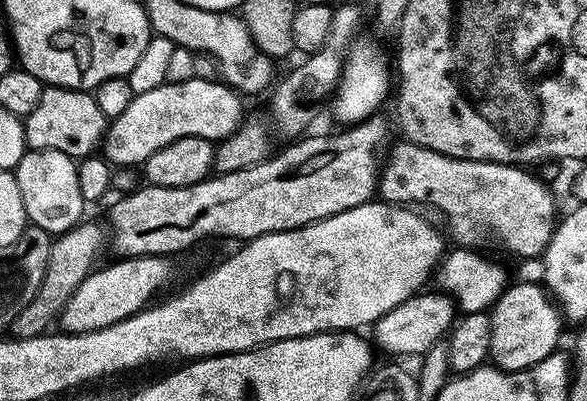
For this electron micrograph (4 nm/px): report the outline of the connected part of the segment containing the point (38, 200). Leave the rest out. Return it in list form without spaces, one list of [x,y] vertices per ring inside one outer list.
[[[30,150],[20,160],[16,177],[20,184],[20,196],[24,196],[24,208],[29,225],[46,234],[61,236],[73,230],[87,217],[88,203],[80,188],[79,163],[64,156],[64,152]]]

